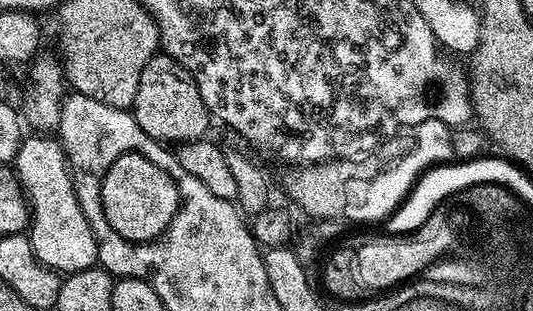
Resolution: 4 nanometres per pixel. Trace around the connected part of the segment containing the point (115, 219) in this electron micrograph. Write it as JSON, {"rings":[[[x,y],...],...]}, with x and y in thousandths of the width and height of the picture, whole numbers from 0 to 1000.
{"rings":[[[244,486],[205,537],[191,582],[191,666],[210,743],[248,781],[285,778],[302,762],[336,678],[336,601],[306,543]]]}

